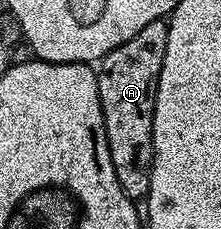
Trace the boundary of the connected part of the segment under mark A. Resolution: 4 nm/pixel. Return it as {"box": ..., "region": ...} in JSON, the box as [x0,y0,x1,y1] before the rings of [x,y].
{"box":[97,21,168,200],"region":[[[164,21],[147,24],[143,32],[131,36],[127,44],[119,44],[119,48],[101,59],[97,70],[97,87],[111,164],[115,164],[115,176],[123,192],[134,200],[144,199],[151,188],[153,113],[163,56],[167,52],[168,31],[168,25]]]}

